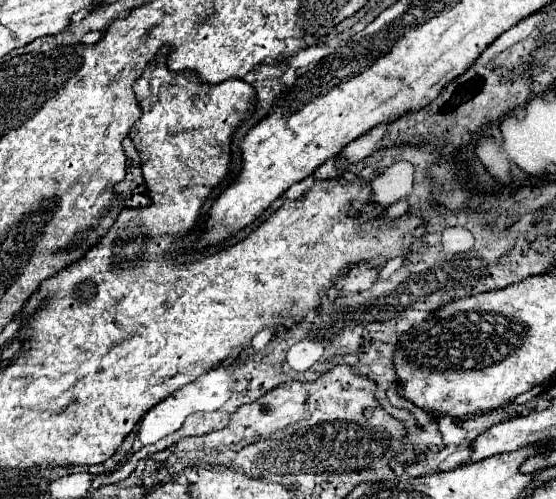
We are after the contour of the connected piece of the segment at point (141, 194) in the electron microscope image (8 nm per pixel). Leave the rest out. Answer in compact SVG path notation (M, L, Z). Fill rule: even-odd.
M138 161L129 162L125 180L117 184L117 194L125 196L127 206L149 206L151 204L143 174L141 174L141 164Z

